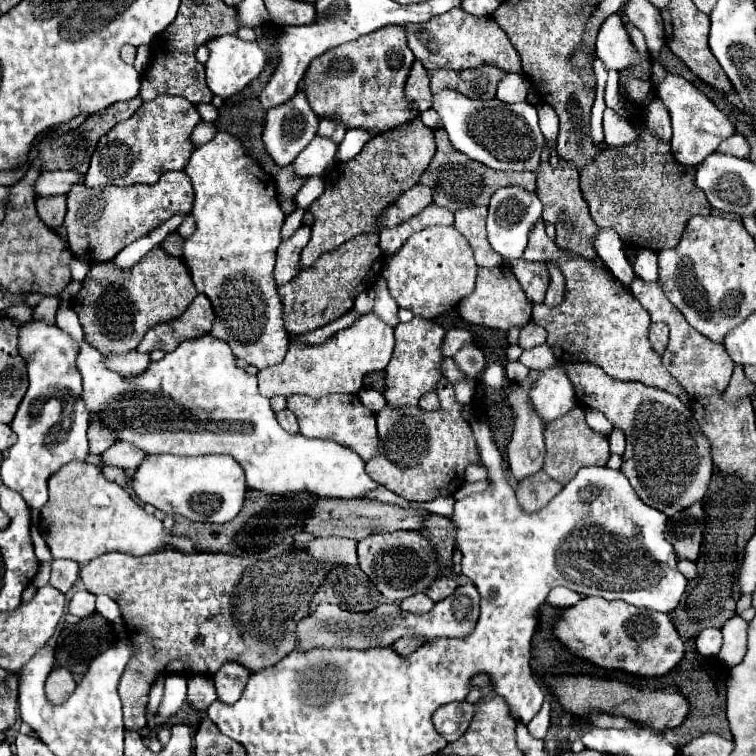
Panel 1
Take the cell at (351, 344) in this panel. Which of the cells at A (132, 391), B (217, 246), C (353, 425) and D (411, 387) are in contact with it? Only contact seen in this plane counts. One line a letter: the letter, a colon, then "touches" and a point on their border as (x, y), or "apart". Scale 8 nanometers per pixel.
A: touches (259, 390)
B: touches (281, 360)
C: touches (323, 396)
D: touches (392, 351)

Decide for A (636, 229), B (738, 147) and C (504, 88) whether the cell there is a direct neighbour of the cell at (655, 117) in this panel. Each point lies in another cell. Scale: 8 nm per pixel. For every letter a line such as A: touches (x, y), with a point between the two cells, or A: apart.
A: touches (651, 130)
B: apart
C: apart

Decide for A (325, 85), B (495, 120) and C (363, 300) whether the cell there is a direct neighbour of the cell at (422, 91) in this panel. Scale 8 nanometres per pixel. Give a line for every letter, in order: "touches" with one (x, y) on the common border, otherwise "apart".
A: touches (405, 89)
B: touches (430, 100)
C: apart

